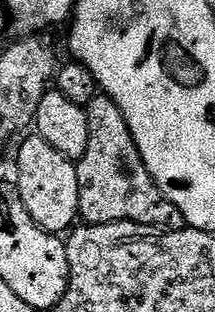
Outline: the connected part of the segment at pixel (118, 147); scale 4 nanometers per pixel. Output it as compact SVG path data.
M105 93L97 95L85 109L88 117L88 150L76 163L80 185L79 216L90 225L139 223L167 231L187 230L186 218L180 209L176 209L176 205L164 197L152 173L148 173L128 129L128 121L124 121L124 113L120 113L118 106Z

